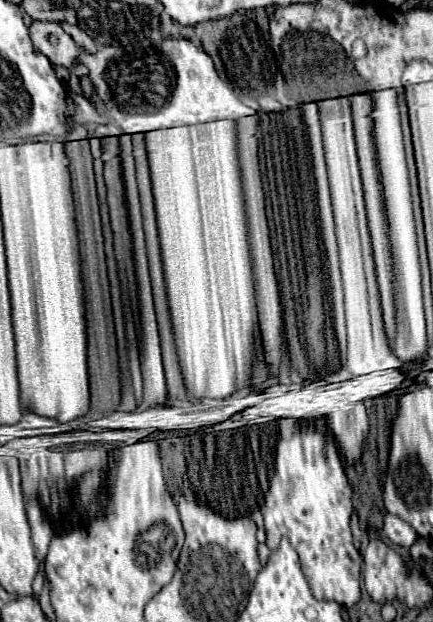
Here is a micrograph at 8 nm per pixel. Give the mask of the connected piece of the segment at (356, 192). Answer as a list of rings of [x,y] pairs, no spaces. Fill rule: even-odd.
[[[348,97],[318,101],[330,195],[334,207],[334,223],[340,253],[340,271],[344,285],[344,307],[346,307],[346,327],[348,327],[348,371],[352,375],[366,375],[372,371],[402,367],[402,361],[392,353],[384,335],[384,323],[380,313],[380,299],[374,275],[374,259],[370,247],[370,235],[366,225],[362,181],[358,171],[358,157],[354,145],[354,129],[350,117]]]

